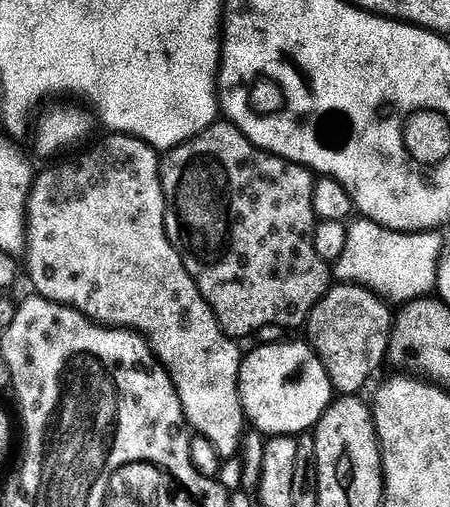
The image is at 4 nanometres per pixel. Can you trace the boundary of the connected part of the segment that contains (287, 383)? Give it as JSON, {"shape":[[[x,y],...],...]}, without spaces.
{"shape":[[[283,340],[272,345],[257,345],[253,354],[245,353],[240,364],[240,399],[249,423],[252,422],[264,436],[300,436],[303,430],[311,431],[320,417],[334,401],[332,381],[307,341]]]}

